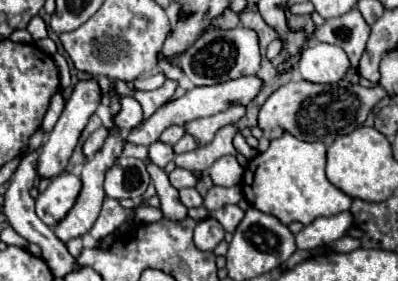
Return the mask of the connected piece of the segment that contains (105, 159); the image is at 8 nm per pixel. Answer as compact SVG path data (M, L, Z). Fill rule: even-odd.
M110 127L108 129L108 139L104 141L104 147L84 163L84 169L82 169L82 191L74 203L74 207L70 209L70 213L66 215L64 221L60 221L56 227L54 227L54 233L60 241L68 241L68 239L74 239L74 237L82 237L84 233L88 233L94 225L94 221L98 219L100 215L100 209L102 209L102 201L106 199L106 193L104 193L104 175L106 171L116 163L116 159L120 157L122 153L122 147L124 147L124 139L118 135L118 127Z

